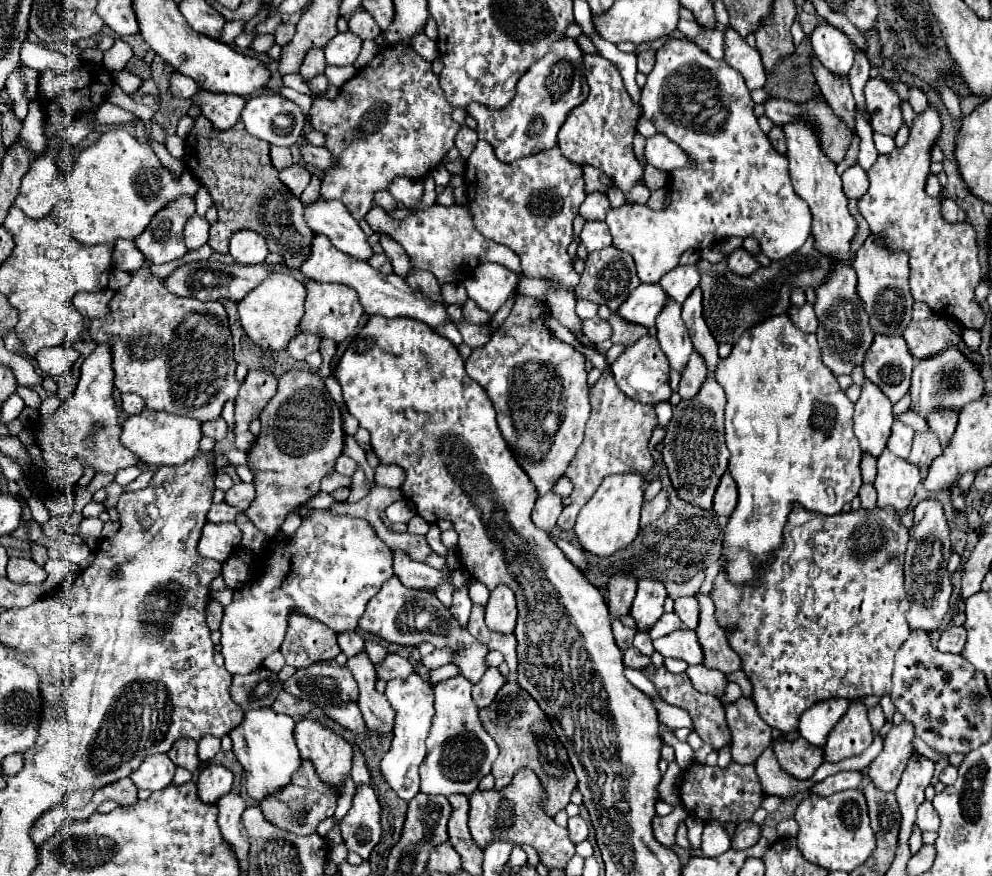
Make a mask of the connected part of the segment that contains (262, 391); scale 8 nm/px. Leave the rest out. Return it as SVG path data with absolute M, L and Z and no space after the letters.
M251 370L239 388L239 394L235 398L235 444L239 450L247 452L255 444L255 436L249 430L251 420L259 418L261 410L269 404L269 400L275 396L277 380L269 374L263 374L261 370Z

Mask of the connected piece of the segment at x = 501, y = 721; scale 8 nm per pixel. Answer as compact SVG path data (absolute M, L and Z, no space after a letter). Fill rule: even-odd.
M507 682L495 696L495 700L481 710L479 714L483 728L493 736L493 740L499 746L499 756L493 762L491 774L495 776L495 788L505 788L513 774L523 768L531 766L539 778L543 778L543 784L549 792L547 800L547 814L555 816L555 822L559 826L567 826L567 812L565 808L569 804L571 792L577 788L577 776L573 772L573 766L569 762L567 750L561 748L561 744L555 742L555 732L551 728L551 722L547 714L537 706L537 702L523 690L517 682ZM543 760L543 762L541 762Z

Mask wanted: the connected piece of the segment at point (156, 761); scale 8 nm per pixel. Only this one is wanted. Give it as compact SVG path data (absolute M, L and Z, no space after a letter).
M153 754L147 758L135 774L131 774L131 780L139 788L147 790L163 790L165 786L171 784L175 774L175 764L167 754Z

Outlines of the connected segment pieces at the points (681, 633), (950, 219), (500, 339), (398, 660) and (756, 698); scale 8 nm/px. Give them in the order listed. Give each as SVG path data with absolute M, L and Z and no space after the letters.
M675 630L675 632L655 640L653 646L663 656L681 658L687 664L703 664L703 660L705 660L703 650L701 650L699 640L693 630Z
M943 198L941 200L941 218L947 222L947 224L957 224L957 222L963 222L965 220L965 212L951 200L951 198Z
M517 294L513 310L507 316L505 324L491 334L491 340L483 348L475 348L465 362L467 374L489 394L497 410L497 424L501 428L501 434L507 440L513 456L517 458L517 464L531 478L539 496L547 494L547 490L551 490L553 484L563 476L567 464L573 460L579 444L583 442L583 430L589 418L585 356L571 344L555 338L547 328L549 320L551 308L547 304Z
M387 654L385 662L377 668L377 676L385 682L393 678L409 678L413 672L413 664L399 654Z
M795 504L789 512L785 530L783 530L783 544L759 566L757 580L755 584L733 584L727 574L719 572L713 590L711 590L711 600L715 604L715 620L719 626L725 630L729 646L739 654L741 658L741 670L749 676L753 684L753 702L759 710L759 716L771 726L781 732L795 732L801 714L813 706L819 700L829 700L829 698L847 698L847 700L861 700L869 694L875 696L885 696L891 690L891 674L893 674L893 664L895 664L895 652L901 648L901 644L907 640L911 634L909 624L907 624L907 612L909 612L909 602L905 596L903 588L903 564L905 564L905 550L909 542L909 530L901 524L901 516L895 512L895 508L873 508L873 510L849 510L849 512L839 512L833 516L805 510L801 504Z

